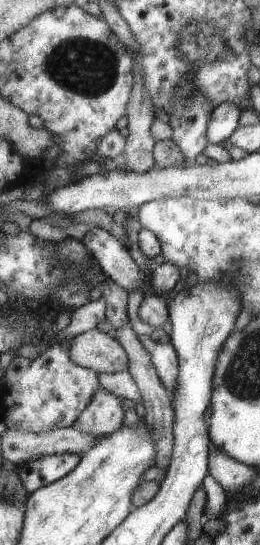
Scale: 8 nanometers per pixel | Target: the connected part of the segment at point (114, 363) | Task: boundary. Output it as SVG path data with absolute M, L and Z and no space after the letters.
M98 328L72 339L70 358L78 366L100 373L119 373L130 369L130 357L119 340Z

